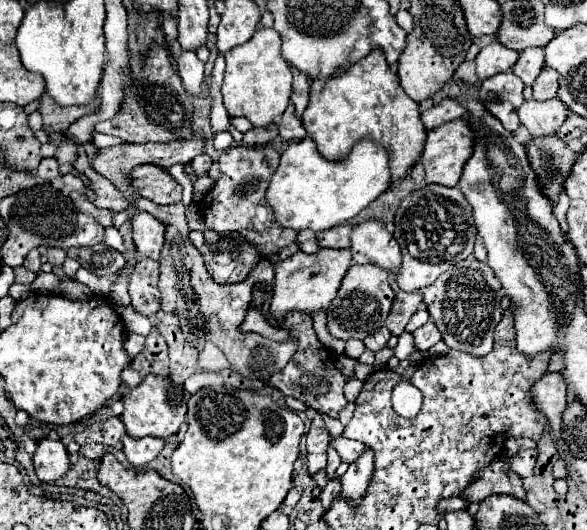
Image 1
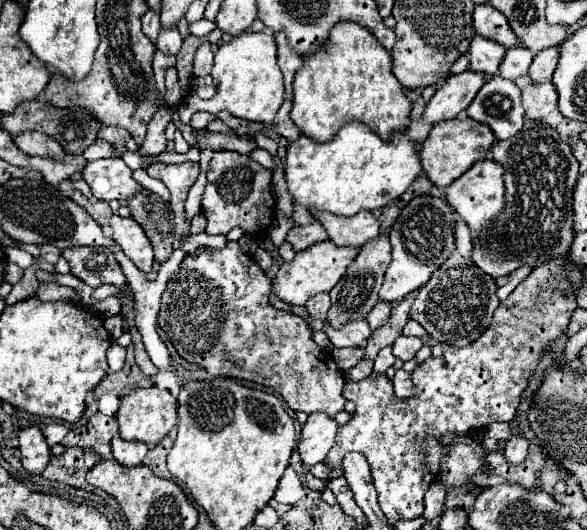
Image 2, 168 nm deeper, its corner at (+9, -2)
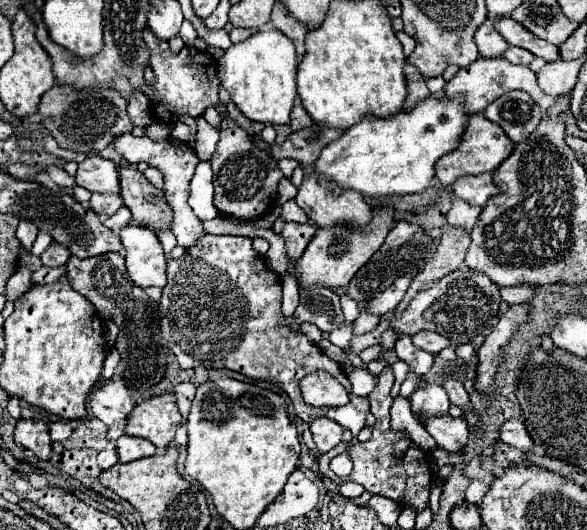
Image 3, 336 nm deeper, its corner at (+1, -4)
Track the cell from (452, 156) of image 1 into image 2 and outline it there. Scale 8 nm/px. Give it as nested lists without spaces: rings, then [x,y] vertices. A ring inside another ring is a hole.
[[[471,118],[459,120],[443,120],[439,124],[433,126],[433,130],[429,132],[427,140],[421,144],[421,164],[425,174],[429,176],[429,180],[439,186],[445,188],[451,182],[455,182],[461,174],[465,174],[475,162],[485,160],[487,158],[487,150],[491,148],[491,144],[495,142],[493,130],[485,124],[479,124]]]

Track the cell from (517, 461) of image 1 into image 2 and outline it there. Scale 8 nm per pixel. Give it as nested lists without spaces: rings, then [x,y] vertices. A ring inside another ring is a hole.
[[[511,436],[507,438],[505,444],[505,460],[509,460],[511,464],[521,464],[527,456],[529,450],[529,442],[523,436]]]

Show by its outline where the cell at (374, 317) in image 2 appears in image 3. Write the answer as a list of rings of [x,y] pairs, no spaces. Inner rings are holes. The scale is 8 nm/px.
[[[361,310],[359,318],[355,320],[355,334],[371,332],[371,330],[375,330],[379,326],[379,322],[381,322],[381,316],[375,316],[375,314],[367,312],[367,310]]]

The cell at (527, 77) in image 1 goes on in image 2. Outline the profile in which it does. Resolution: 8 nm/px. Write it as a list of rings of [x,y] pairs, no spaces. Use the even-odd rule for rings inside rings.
[[[521,46],[517,48],[509,48],[503,62],[499,64],[499,76],[507,78],[507,80],[515,80],[523,74],[527,74],[529,66],[531,66],[533,54]]]

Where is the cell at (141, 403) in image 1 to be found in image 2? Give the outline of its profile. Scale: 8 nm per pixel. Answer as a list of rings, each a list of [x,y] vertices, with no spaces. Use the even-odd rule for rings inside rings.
[[[155,386],[135,388],[121,398],[121,406],[115,418],[119,422],[119,434],[123,440],[141,440],[147,446],[155,446],[177,424],[177,400],[169,394],[169,390],[159,390]]]

